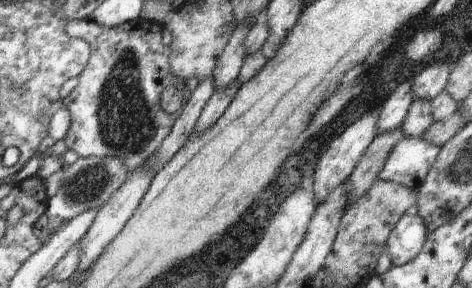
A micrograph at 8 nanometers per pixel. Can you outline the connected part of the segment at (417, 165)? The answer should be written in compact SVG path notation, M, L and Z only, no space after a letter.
M410 137L400 139L390 151L377 179L398 183L408 189L418 189L438 154L440 148L426 139Z

